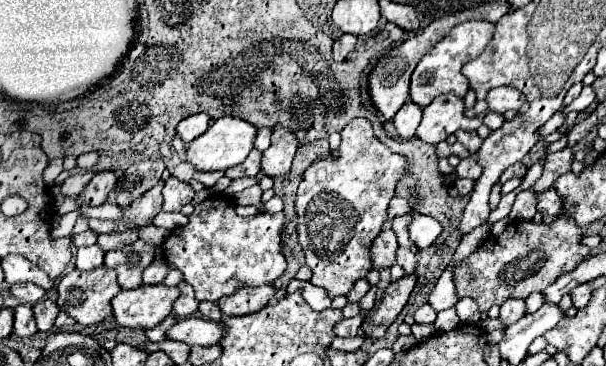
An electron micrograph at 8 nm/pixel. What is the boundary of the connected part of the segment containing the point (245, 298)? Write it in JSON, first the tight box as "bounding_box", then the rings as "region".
{"bounding_box":[217,285,275,317],"region":[[[261,285],[261,287],[243,287],[239,291],[235,291],[229,297],[221,297],[217,301],[219,309],[223,315],[235,317],[235,315],[247,315],[251,311],[257,311],[261,307],[265,307],[269,303],[269,299],[273,299],[275,289],[273,285]]]}

